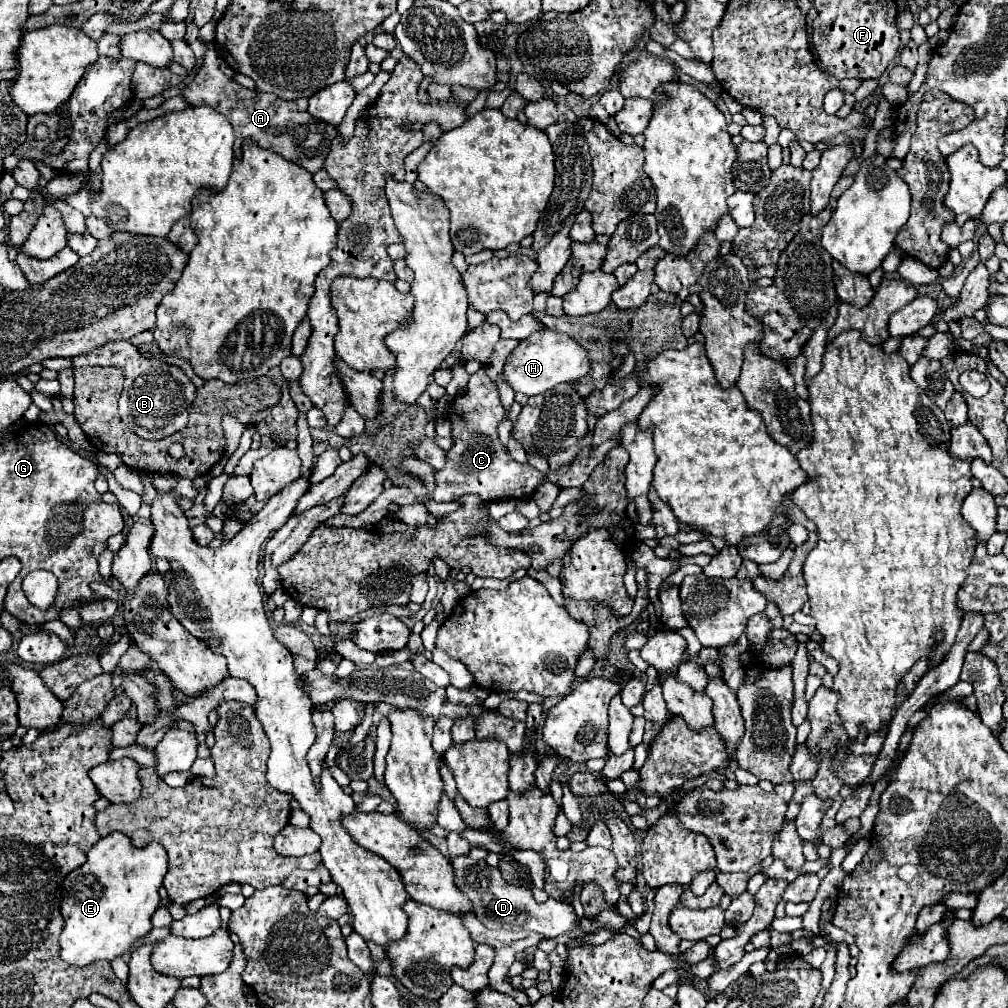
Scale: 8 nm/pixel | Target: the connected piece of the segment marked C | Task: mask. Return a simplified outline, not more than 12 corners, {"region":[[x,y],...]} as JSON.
{"region":[[486,368],[448,408],[454,444],[436,502],[526,498],[578,488],[616,438],[540,472],[498,438],[506,410]]}

